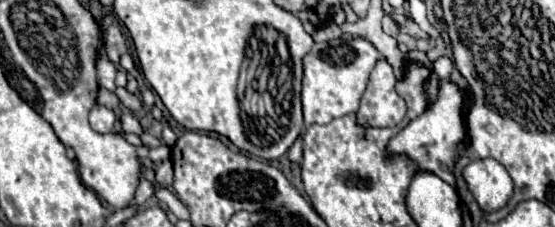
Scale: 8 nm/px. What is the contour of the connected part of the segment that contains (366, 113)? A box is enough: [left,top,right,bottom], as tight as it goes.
[356,57,406,127]

